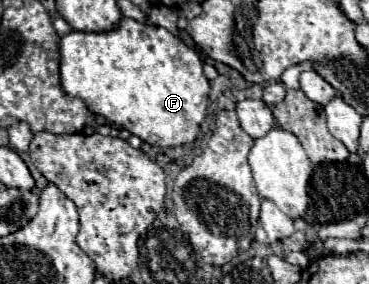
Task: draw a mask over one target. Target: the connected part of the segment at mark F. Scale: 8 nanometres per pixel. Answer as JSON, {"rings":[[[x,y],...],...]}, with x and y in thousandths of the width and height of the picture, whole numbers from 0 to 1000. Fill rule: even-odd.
{"rings":[[[328,60],[301,109],[192,109],[165,130],[165,158],[165,306],[182,335],[225,349],[241,391],[279,405],[409,511],[474,518],[528,496],[566,363],[566,285],[550,264],[550,222],[534,180],[507,165],[485,130],[442,95]]]}

